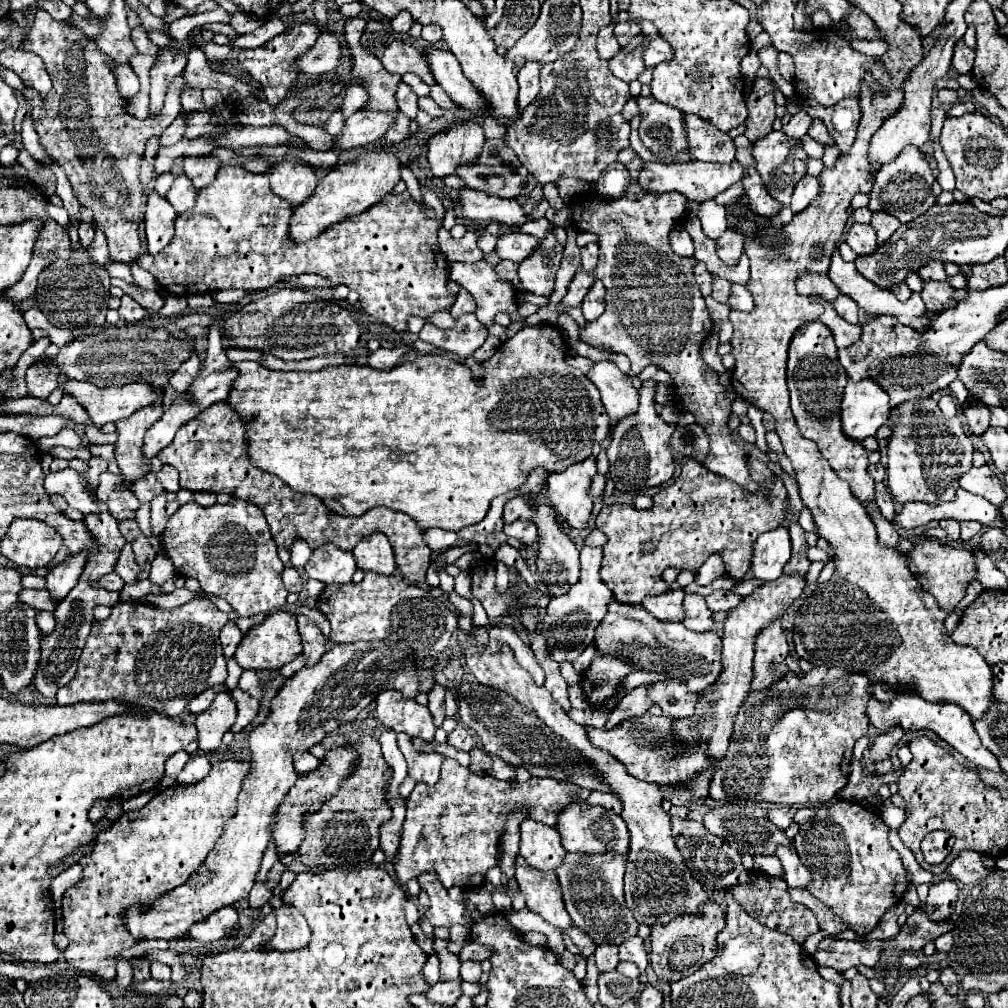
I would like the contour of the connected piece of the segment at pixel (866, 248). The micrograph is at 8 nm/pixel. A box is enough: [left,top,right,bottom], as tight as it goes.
[845,224,877,256]

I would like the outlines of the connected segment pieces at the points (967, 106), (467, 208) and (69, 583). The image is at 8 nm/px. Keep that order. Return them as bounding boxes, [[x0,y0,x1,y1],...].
[[947,102,975,116],[457,188,525,226],[45,556,85,598]]

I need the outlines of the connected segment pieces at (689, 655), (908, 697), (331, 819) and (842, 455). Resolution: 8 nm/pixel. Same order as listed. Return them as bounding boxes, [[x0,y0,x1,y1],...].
[[595,600,721,692],[867,694,1003,772],[297,734,393,868],[787,320,875,508]]

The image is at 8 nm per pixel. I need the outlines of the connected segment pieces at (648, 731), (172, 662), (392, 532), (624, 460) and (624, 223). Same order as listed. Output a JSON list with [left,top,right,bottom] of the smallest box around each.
[[587,716,707,786],[57,598,229,718],[159,402,435,582],[607,380,675,492],[571,158,759,494]]

